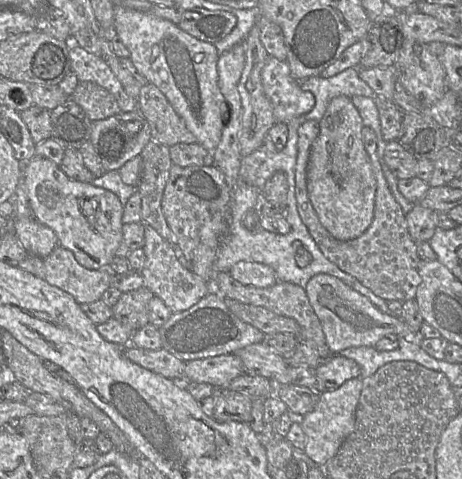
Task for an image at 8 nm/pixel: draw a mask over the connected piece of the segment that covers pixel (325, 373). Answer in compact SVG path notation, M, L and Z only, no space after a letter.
M333 355L315 369L317 378L326 390L335 390L346 381L359 377L360 373L360 366L354 360L341 355Z

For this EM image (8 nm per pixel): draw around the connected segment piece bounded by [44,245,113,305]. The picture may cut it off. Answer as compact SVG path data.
M58 245L45 259L45 281L69 293L80 305L99 300L110 287L111 272L90 270L80 265L74 254Z

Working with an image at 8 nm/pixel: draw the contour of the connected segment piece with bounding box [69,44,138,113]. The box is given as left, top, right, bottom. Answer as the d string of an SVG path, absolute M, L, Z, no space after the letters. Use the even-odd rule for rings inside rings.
M71 44L69 56L71 71L80 82L91 81L108 90L117 100L121 112L138 110L138 101L125 92L121 82L102 57L74 44Z

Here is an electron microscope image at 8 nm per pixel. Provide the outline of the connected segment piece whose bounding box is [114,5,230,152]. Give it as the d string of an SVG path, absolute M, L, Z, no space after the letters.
M122 5L115 6L114 29L127 47L137 72L166 96L188 130L196 137L198 144L213 152L219 145L223 130L230 119L230 107L218 85L217 61L220 54L216 46L194 38L169 20Z

